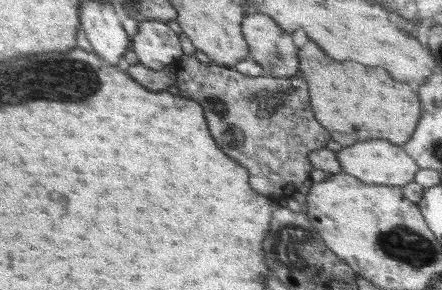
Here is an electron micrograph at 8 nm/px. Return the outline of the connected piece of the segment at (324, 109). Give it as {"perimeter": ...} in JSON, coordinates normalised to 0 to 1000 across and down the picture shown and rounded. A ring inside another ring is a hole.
{"perimeter":[[[699,141],[679,172],[683,266],[706,314],[708,379],[726,434],[753,448],[753,483],[794,503],[812,483],[867,476],[912,500],[930,483],[952,403],[952,366],[930,297],[894,283],[867,234],[821,228],[808,214],[762,214],[726,155]],[[699,269],[699,276],[695,276]],[[771,372],[771,379],[762,379]]]}

